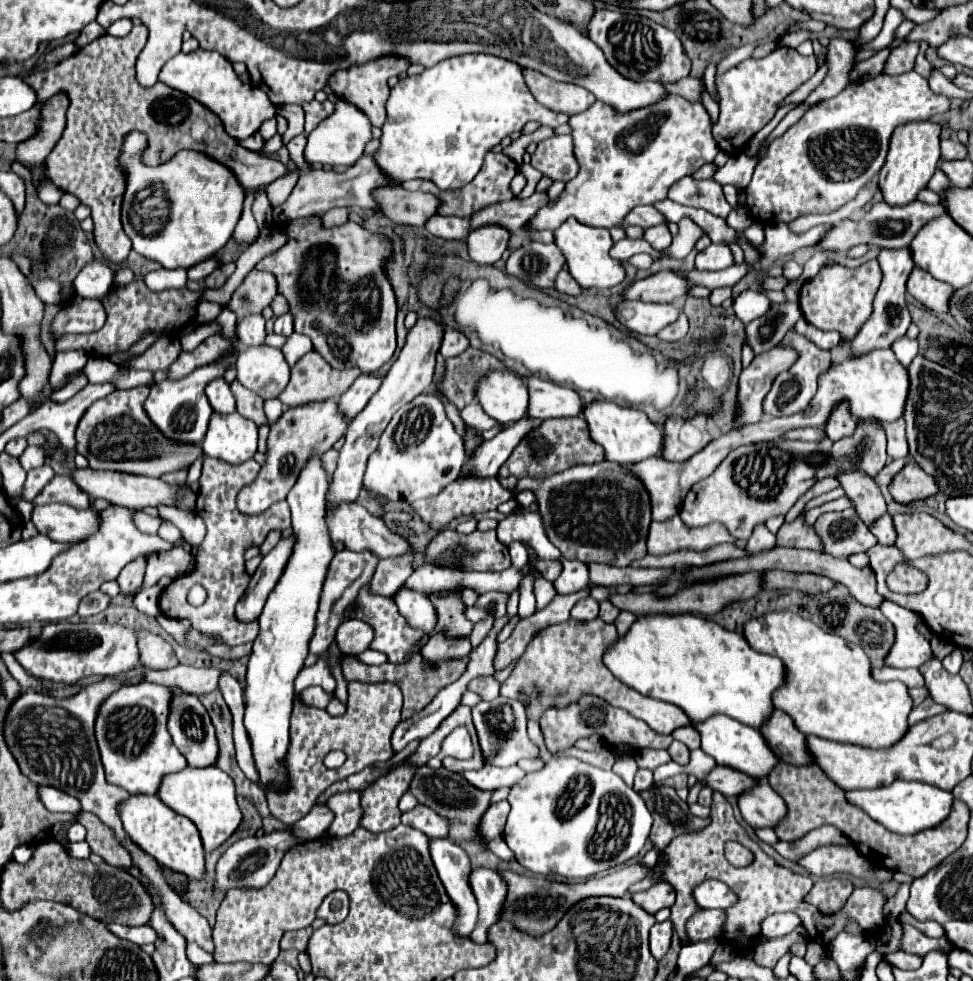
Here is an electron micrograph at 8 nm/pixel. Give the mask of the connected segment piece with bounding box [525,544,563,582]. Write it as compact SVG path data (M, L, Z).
M525 544L525 548L527 548L527 552L529 552L529 564L533 564L533 566L543 574L543 578L547 578L547 580L553 582L553 580L561 574L563 566L561 566L559 560L541 560L529 544Z

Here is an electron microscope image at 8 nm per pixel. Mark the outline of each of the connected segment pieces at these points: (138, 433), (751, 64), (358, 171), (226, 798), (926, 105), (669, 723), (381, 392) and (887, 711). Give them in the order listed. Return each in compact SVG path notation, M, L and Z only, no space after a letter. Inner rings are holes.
M149 388L115 390L109 396L97 400L81 418L77 426L77 452L89 460L95 470L117 470L143 476L161 476L167 472L187 470L195 460L203 456L197 444L177 444L157 432L157 426L149 420L143 404L149 396Z
M779 46L769 56L761 60L743 60L729 72L717 78L717 92L721 96L719 102L719 120L713 126L713 136L721 150L729 154L741 154L747 148L747 142L753 134L757 134L775 114L777 104L797 90L803 82L807 82L817 72L815 56L801 56L793 48Z
M304 133L297 135L293 140L289 140L287 150L291 156L291 162L295 164L297 172L299 172L299 180L291 192L291 196L285 200L283 206L277 206L273 210L273 216L277 218L279 224L285 224L289 220L295 218L307 218L307 216L323 216L327 210L337 208L337 206L361 206L361 208L373 208L377 210L375 200L371 198L371 190L383 184L391 184L383 172L377 168L377 164L369 158L369 156L361 156L361 160L357 160L357 164L353 164L351 168L347 168L345 172L335 172L335 170L313 170L313 166L305 160L304 148L307 138Z
M187 766L185 770L177 774L169 774L163 778L159 786L159 798L177 814L189 818L203 840L205 852L215 850L221 846L241 824L241 810L237 806L237 794L235 794L235 782L233 778L219 770L217 766L211 768L191 768Z
M907 72L901 76L879 74L877 78L865 80L861 84L849 84L837 96L823 100L819 106L807 110L797 124L793 124L783 136L769 144L765 156L755 166L755 174L749 186L745 188L745 206L753 220L763 226L791 222L803 214L829 214L839 210L843 204L857 196L869 178L881 170L891 134L897 126L907 122L923 122L947 110L949 98L933 94L927 86L927 80L917 72Z
M601 618L589 620L589 622L575 622L569 620L565 624L555 624L545 630L541 630L527 646L525 654L519 658L515 670L501 686L501 696L505 698L517 698L519 690L527 692L531 698L531 704L527 708L527 716L539 718L539 714L549 706L567 706L575 702L581 694L595 694L603 700L607 700L611 706L627 710L631 716L647 722L655 732L659 734L671 734L673 730L681 726L689 726L689 716L681 712L675 704L665 704L661 700L653 700L647 696L641 696L637 690L625 686L621 680L617 680L609 668L603 664L603 654L607 648L615 644L619 638L615 624L607 624Z
M427 316L419 318L415 322L415 326L409 330L407 342L405 342L401 354L397 356L397 360L393 362L393 366L389 368L381 388L377 390L377 394L373 394L369 404L355 416L355 420L351 420L351 424L347 428L345 444L339 452L339 464L337 464L337 470L331 476L331 484L329 484L329 490L327 490L327 496L325 496L327 508L337 508L337 504L357 500L357 496L363 488L363 474L365 474L367 458L377 448L379 436L383 434L383 430L389 424L391 416L401 406L411 402L417 394L423 394L423 392L429 390L433 370L435 370L435 356L439 352L443 332L445 332L445 324L441 324L433 318L427 318Z
M769 612L761 618L749 620L745 624L745 638L753 650L763 654L775 654L783 660L787 668L787 684L775 692L773 704L775 708L793 716L795 726L805 736L817 736L823 740L881 750L897 744L909 730L907 718L913 710L913 700L909 696L907 686L901 682L875 680L871 674L869 656L857 644L849 644L847 640L835 634L827 634L811 620L801 618L793 612Z

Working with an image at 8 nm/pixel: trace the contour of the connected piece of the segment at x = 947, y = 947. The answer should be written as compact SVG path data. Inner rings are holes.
M903 926L905 928L905 936L903 936L903 944L905 944L905 952L911 954L919 954L925 956L927 952L941 948L945 952L951 952L951 944L947 942L947 938L927 938L923 932L915 930L913 926Z

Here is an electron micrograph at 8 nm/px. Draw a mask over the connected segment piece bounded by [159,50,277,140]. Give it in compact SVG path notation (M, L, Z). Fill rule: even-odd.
M195 50L189 54L179 52L163 66L159 80L205 104L209 110L213 110L221 118L221 122L225 124L225 130L239 140L255 134L263 120L273 118L277 114L277 108L273 106L269 96L261 88L241 82L231 62L219 52L209 52L209 50Z

